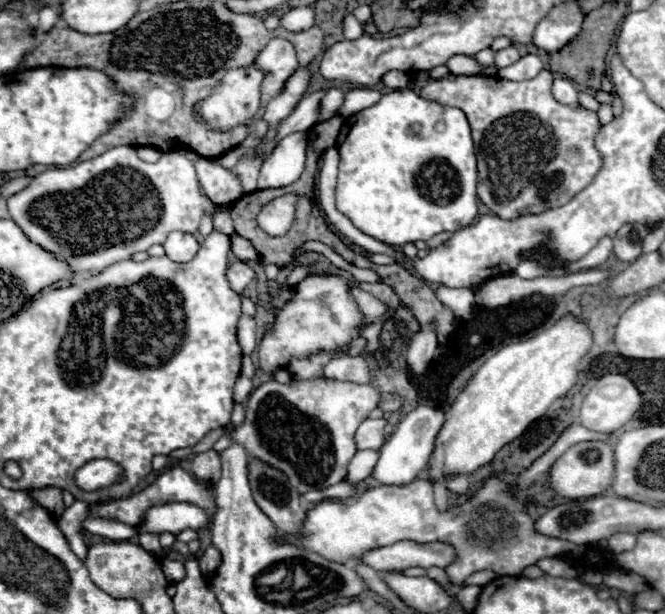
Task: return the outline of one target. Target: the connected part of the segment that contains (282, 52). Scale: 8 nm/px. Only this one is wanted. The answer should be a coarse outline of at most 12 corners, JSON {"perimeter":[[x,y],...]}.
{"perimeter":[[273,38],[255,66],[263,72],[261,112],[297,70],[291,42]]}

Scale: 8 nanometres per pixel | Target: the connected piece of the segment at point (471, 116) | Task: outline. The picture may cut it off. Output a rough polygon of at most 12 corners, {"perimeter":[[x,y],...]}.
{"perimeter":[[449,74],[425,100],[465,112],[477,196],[503,220],[567,204],[601,128],[553,74]]}

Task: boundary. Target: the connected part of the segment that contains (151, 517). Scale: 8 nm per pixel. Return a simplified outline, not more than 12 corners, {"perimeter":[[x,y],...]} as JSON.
{"perimeter":[[189,502],[151,506],[139,532],[205,528],[205,510]]}

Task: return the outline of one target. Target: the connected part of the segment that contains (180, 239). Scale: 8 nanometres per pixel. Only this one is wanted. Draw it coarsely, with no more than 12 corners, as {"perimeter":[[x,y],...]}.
{"perimeter":[[171,232],[163,244],[173,262],[189,262],[199,250],[193,234]]}

